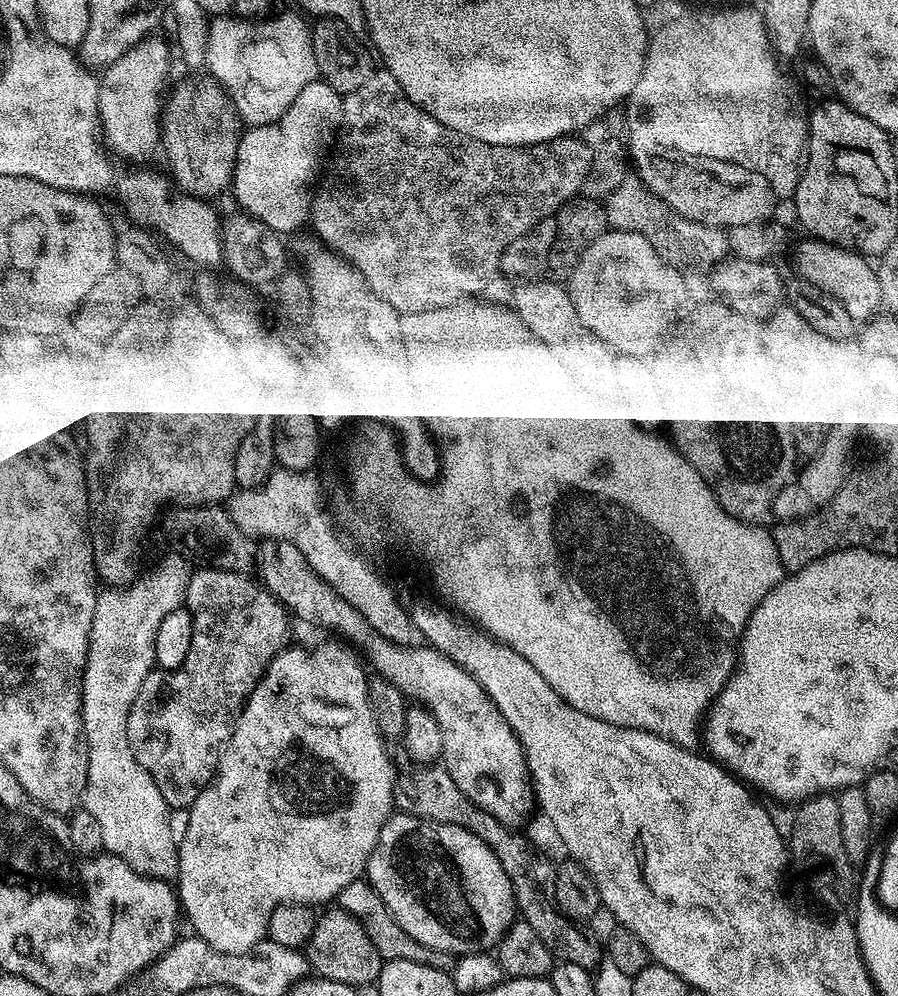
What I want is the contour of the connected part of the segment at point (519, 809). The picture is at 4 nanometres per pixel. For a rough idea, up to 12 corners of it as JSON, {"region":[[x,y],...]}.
{"region":[[373,639],[375,671],[432,709],[443,767],[520,826],[528,763],[498,706],[437,648]]}

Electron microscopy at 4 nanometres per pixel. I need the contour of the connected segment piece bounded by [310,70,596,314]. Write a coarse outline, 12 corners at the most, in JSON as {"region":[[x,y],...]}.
{"region":[[387,70],[310,228],[401,314],[479,297],[577,199],[580,134],[478,142]]}

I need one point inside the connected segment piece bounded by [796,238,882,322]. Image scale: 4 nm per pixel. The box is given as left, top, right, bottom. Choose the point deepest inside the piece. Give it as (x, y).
(840, 271)

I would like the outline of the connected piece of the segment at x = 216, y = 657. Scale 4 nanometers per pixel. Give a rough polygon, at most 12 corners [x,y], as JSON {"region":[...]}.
{"region":[[200,566],[194,638],[126,722],[169,809],[216,774],[248,695],[289,643],[259,579]]}

